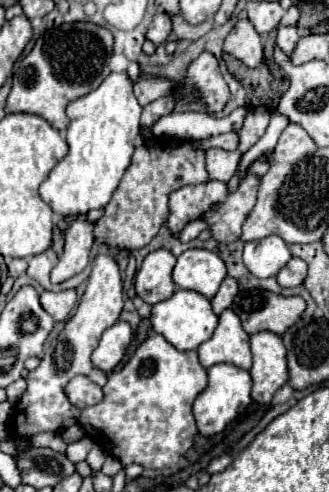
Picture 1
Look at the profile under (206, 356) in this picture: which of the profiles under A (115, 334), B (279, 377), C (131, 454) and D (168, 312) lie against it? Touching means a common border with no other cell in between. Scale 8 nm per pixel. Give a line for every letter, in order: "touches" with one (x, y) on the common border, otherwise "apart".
A: apart
B: touches (250, 352)
C: touches (199, 361)
D: touches (211, 336)

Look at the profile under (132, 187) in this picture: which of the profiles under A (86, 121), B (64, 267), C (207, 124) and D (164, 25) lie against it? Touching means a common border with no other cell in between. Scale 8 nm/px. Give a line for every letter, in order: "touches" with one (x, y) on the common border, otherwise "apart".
A: touches (123, 172)
B: touches (93, 232)
C: touches (174, 139)
D: apart

